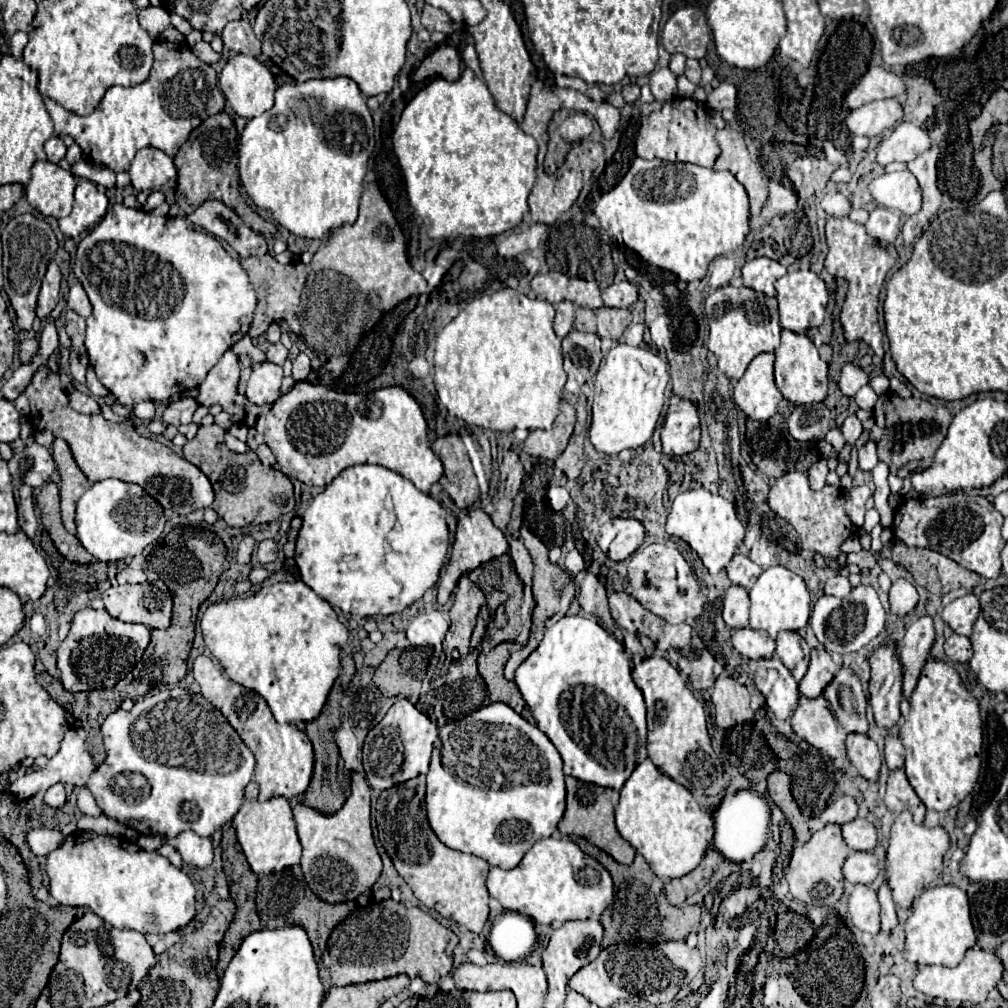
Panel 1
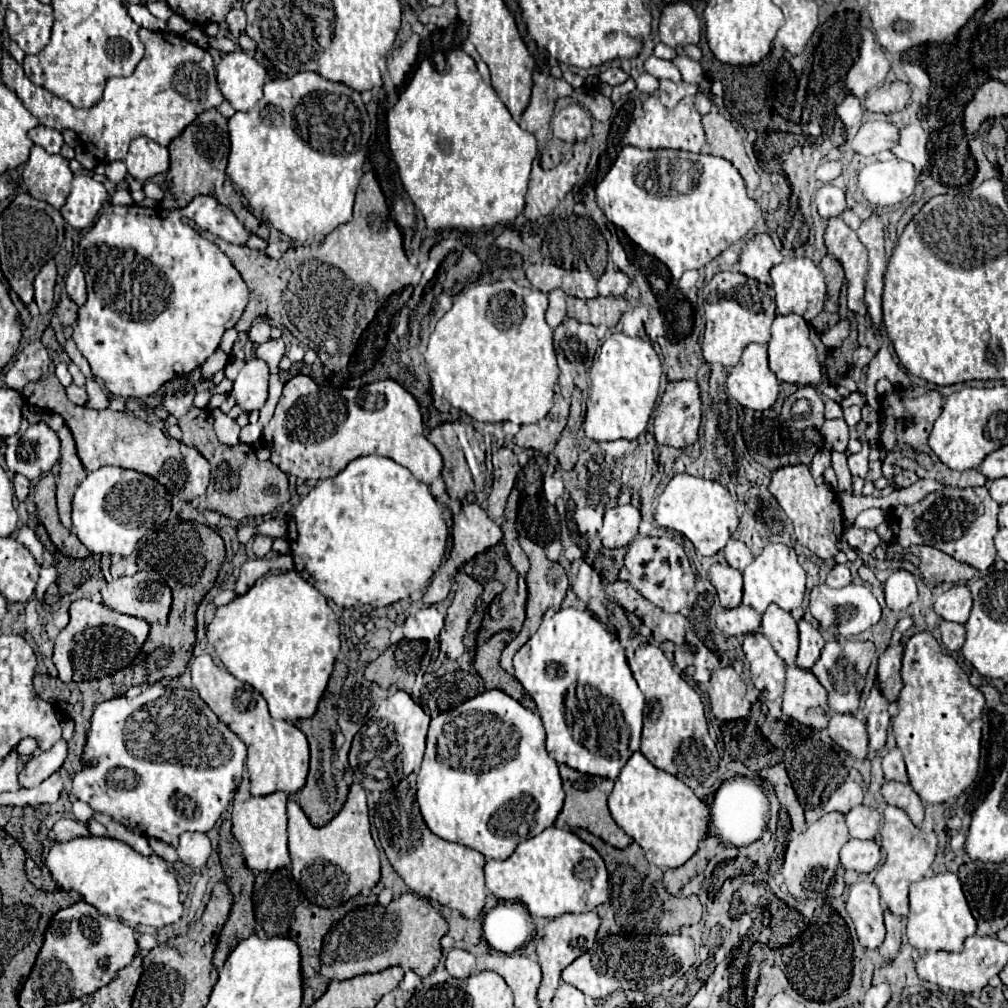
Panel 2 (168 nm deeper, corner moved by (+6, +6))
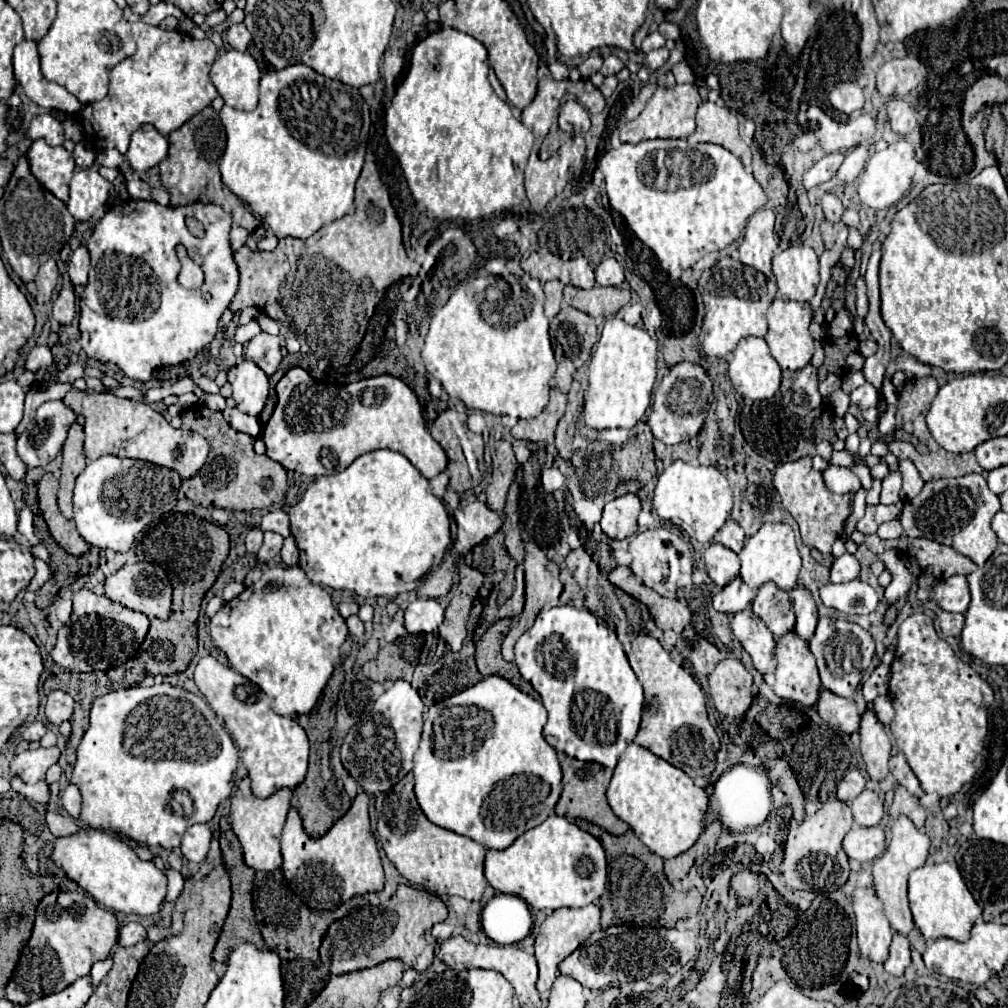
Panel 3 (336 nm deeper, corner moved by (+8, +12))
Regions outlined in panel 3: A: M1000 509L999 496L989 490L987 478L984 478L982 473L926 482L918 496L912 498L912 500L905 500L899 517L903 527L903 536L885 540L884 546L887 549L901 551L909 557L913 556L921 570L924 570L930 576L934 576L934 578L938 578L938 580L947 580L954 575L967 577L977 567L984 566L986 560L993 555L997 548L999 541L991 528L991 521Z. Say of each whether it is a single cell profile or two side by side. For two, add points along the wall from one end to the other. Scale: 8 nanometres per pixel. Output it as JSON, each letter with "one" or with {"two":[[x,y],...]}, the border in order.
{"A":{"two":[[903,535],[926,537],[949,545],[969,557],[977,566]]}}

